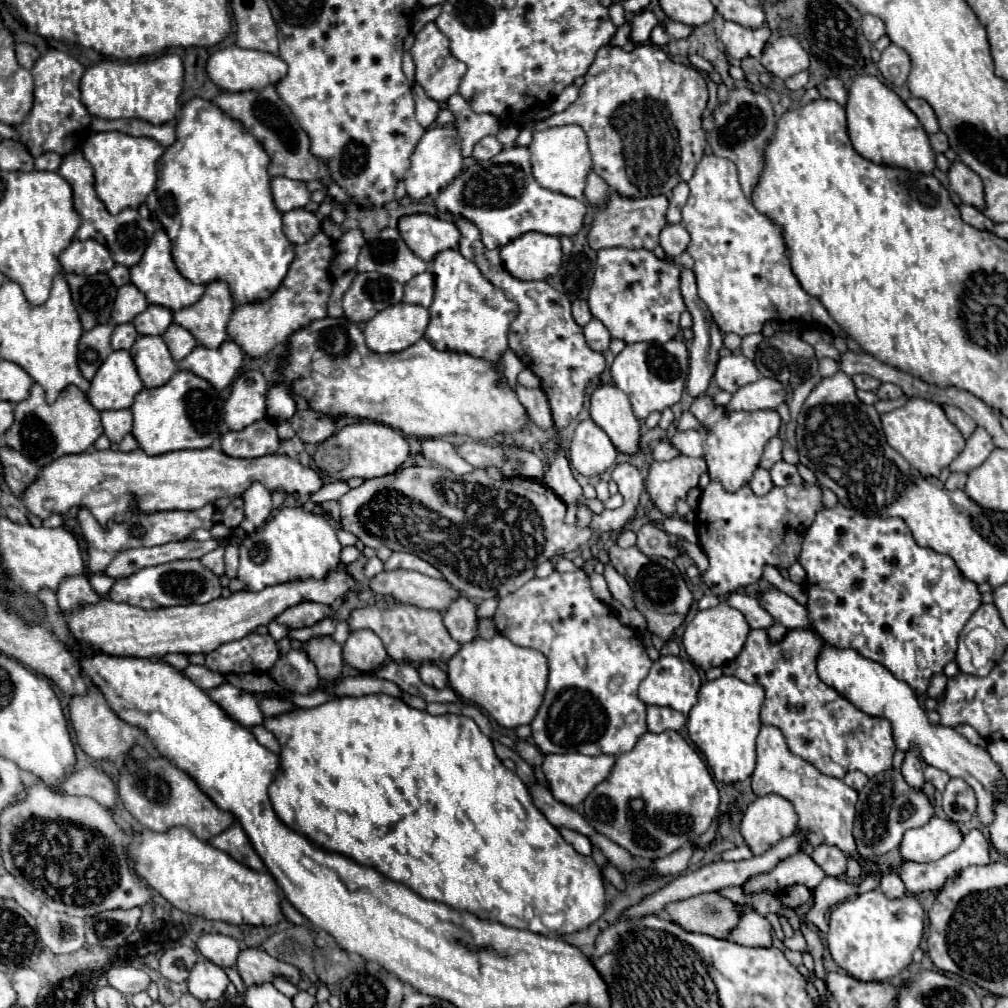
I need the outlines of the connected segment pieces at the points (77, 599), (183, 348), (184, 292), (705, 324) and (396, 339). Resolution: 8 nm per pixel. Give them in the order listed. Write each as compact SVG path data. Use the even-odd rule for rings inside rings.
M74 576L66 578L58 588L58 604L62 612L70 612L70 608L78 608L78 604L98 604L102 596L90 588L90 582L86 576Z
M174 322L168 326L168 330L162 334L162 338L166 340L166 346L170 348L170 354L176 362L180 362L184 356L188 356L196 348L194 336L186 328L182 328Z
M158 230L152 238L152 242L148 244L142 260L130 268L130 278L132 284L146 296L148 304L158 304L164 306L172 312L178 312L186 306L192 306L202 294L204 294L204 286L196 286L190 280L186 280L174 266L172 254L170 254L170 238L166 236L164 230Z
M682 270L680 282L682 282L680 290L682 290L682 296L684 296L686 308L692 314L692 320L694 320L694 326L692 326L694 338L692 338L692 346L690 346L690 374L688 374L686 388L688 388L688 394L696 398L696 396L702 396L706 392L708 382L710 382L710 378L714 374L714 368L718 364L720 350L722 350L722 332L714 324L706 304L702 304L702 300L698 300L698 286L696 286L696 280L694 280L694 272L692 270Z
M394 304L378 312L364 326L366 346L378 354L400 352L424 336L428 310L414 304Z

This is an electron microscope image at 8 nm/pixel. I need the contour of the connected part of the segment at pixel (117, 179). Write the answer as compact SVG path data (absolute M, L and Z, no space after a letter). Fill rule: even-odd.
M98 132L84 142L82 152L94 168L98 198L106 204L110 214L118 214L124 208L138 208L154 190L156 162L164 148L152 138L134 138L124 132Z

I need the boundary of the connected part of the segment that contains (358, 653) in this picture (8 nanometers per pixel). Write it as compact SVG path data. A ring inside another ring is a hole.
M372 630L350 632L342 650L346 664L358 672L372 672L378 668L378 664L384 664L388 660L382 640Z

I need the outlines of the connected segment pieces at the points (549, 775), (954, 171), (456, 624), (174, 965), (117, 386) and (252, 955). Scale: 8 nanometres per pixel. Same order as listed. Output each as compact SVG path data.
M546 754L544 762L542 762L542 772L550 784L550 792L552 796L566 804L566 806L578 806L592 790L596 784L600 784L602 780L606 780L606 776L610 774L610 768L614 764L614 756L584 756L584 754Z
M960 160L950 164L948 170L948 182L950 188L960 196L960 200L964 204L970 204L974 208L984 208L984 188L982 188L982 180L976 172L970 172L970 168L966 168L966 164L962 164Z
M458 598L444 614L444 624L448 632L452 634L454 640L460 644L466 644L470 640L476 640L478 634L478 614L476 614L476 604L468 598Z
M180 946L180 948L168 950L160 958L160 972L170 982L186 982L196 962L198 962L198 954L192 948Z
M112 352L90 382L88 400L96 410L130 408L134 396L144 388L130 352Z
M256 948L242 950L240 956L238 956L238 964L236 966L238 966L238 974L242 976L246 986L272 982L276 974L282 974L292 984L300 982L298 968L294 968L292 964L286 964L286 962L280 962L280 960L272 958L264 950L256 950Z

